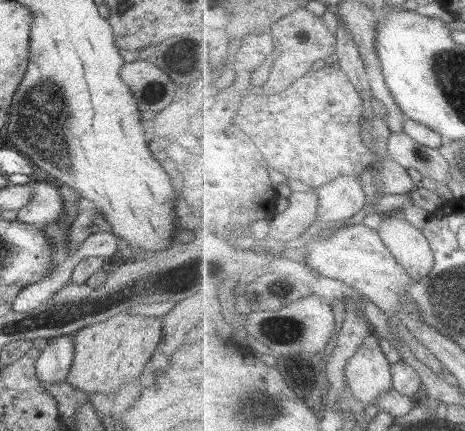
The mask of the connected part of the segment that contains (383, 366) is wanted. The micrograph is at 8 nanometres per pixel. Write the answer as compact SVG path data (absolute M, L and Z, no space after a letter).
M381 336L366 338L366 341L359 347L356 356L348 363L347 376L351 385L351 394L366 406L376 405L379 395L395 387L392 365L384 352Z

